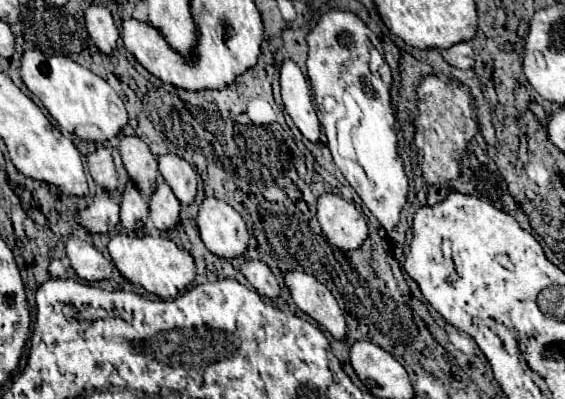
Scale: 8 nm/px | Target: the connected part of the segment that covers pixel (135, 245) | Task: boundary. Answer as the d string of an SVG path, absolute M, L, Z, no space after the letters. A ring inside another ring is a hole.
M116 234L108 244L108 252L116 268L132 284L142 286L146 292L152 292L160 298L174 298L182 288L194 282L196 262L188 250L178 246L174 240L164 236L128 236Z

